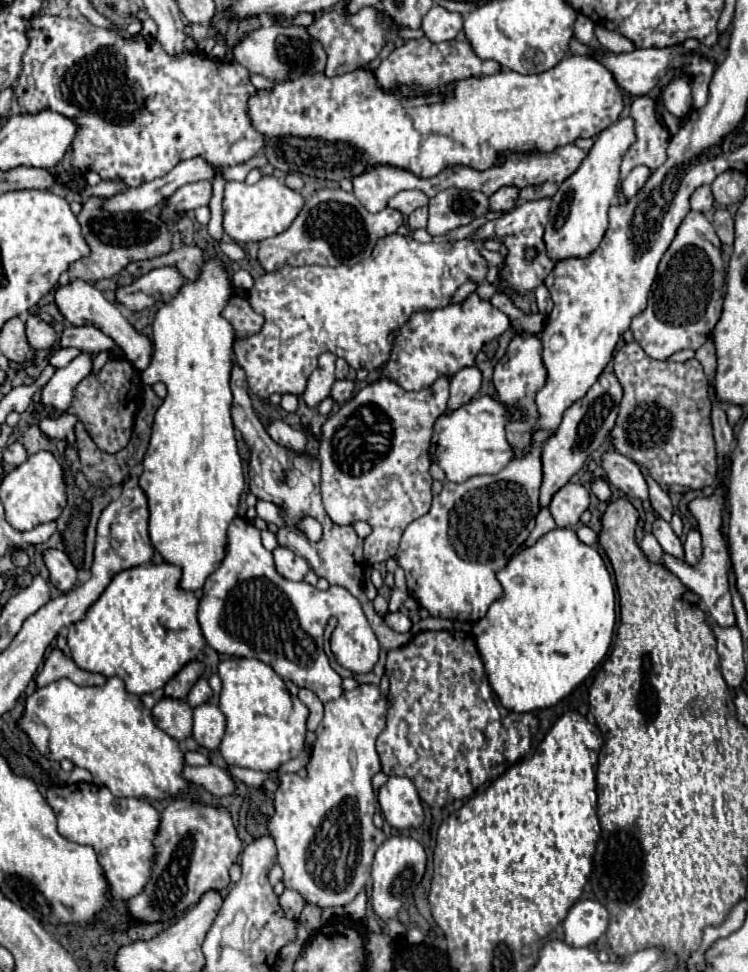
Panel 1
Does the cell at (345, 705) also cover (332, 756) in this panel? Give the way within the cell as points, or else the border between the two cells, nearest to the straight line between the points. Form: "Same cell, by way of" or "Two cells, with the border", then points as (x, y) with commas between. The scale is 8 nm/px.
Same cell, by way of (341, 751)

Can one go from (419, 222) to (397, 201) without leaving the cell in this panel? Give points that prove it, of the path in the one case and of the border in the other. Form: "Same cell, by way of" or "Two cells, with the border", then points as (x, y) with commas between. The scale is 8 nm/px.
Two cells, with the border (405, 219), (412, 212), (414, 212), (416, 208), (427, 206)

